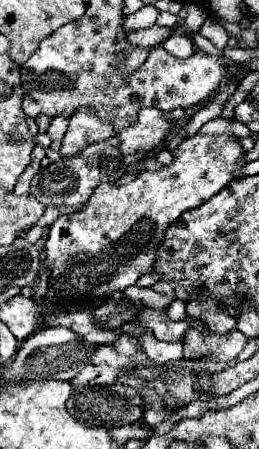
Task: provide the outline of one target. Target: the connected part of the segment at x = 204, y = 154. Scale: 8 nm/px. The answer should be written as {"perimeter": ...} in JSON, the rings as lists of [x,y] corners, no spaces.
{"perimeter":[[[193,135],[175,151],[175,161],[161,171],[143,171],[123,187],[103,183],[95,189],[83,211],[59,217],[45,243],[47,265],[51,267],[49,297],[55,309],[79,309],[95,297],[103,299],[111,291],[123,291],[149,273],[155,251],[163,241],[169,223],[175,223],[187,209],[219,193],[241,169],[237,159],[243,149],[233,135]]]}

